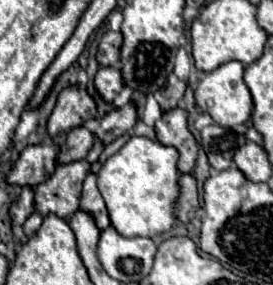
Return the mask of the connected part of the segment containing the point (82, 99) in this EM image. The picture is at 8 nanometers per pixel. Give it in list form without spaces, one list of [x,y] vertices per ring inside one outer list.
[[[77,85],[67,87],[57,97],[57,105],[47,121],[47,133],[51,137],[59,137],[65,131],[83,125],[85,119],[93,119],[95,115],[97,115],[95,99]]]

